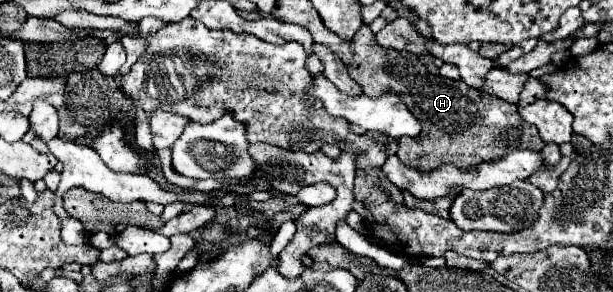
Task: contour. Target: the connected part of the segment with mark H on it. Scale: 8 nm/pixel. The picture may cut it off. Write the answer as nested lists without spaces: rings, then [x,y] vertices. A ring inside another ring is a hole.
[[[367,25],[355,33],[351,49],[355,57],[349,65],[349,75],[363,87],[363,91],[369,97],[381,97],[387,91],[399,95],[421,123],[421,133],[417,137],[399,139],[397,157],[409,167],[419,171],[431,171],[443,163],[475,167],[475,163],[495,161],[507,155],[507,151],[543,149],[539,133],[533,125],[521,119],[515,105],[503,103],[503,99],[487,99],[487,95],[479,95],[477,89],[467,87],[463,81],[431,75],[419,57],[407,55],[407,51],[397,53],[393,49],[379,47]]]

